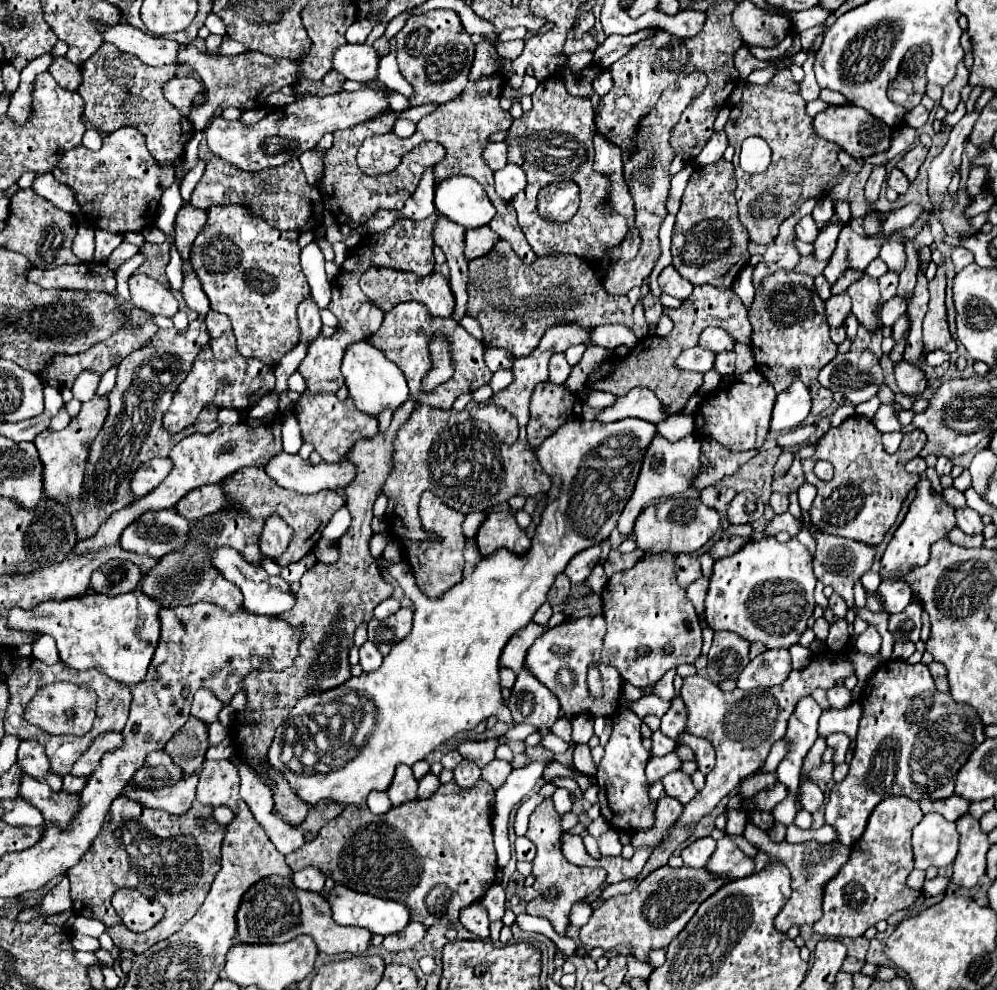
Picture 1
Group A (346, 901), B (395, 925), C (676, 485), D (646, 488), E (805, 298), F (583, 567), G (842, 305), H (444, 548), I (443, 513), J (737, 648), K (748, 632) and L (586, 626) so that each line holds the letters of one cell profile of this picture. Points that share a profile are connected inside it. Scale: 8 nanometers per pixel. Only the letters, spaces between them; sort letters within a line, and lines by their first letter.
A B
C D
E
F
G
H I
J
K
L

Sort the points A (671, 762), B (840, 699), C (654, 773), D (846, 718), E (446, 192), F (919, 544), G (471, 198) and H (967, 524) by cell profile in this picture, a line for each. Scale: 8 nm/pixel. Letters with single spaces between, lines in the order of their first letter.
A C
B
D
E G
F
H

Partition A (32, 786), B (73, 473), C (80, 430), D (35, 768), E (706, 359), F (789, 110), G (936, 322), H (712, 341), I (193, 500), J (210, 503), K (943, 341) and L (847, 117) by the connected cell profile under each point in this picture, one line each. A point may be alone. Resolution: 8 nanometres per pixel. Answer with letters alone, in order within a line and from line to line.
A
B C
D
E
F
G K
H
I J
L

